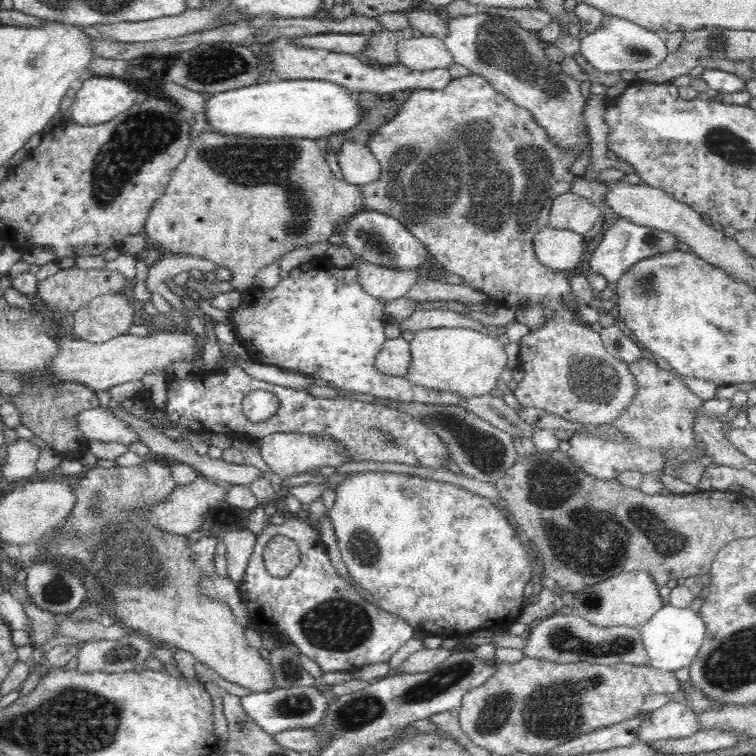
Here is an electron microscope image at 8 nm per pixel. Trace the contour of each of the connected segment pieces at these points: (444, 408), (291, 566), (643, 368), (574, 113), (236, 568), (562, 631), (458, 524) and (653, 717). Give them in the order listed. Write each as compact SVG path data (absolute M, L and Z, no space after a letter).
M377 397L376 404L398 409L398 411L412 416L419 422L424 422L434 434L440 436L443 444L450 452L452 460L460 467L461 472L474 480L494 485L519 460L513 437L510 434L492 426L486 420L478 418L478 416L462 408L461 405L402 402L401 400Z
M275 537L263 554L263 563L267 571L275 576L290 574L298 569L301 553L297 544L288 537Z
M640 358L640 360L636 360L636 362L632 362L632 364L628 364L628 369L632 371L632 374L636 377L636 382L639 385L639 392L635 396L635 400L632 402L631 406L628 406L624 413L616 419L616 422L602 424L600 426L611 426L613 430L618 430L623 436L623 440L618 443L618 441L606 441L606 438L596 437L594 435L590 435L590 433L577 433L574 436L568 437L568 441L570 442L570 449L568 450L567 454L572 461L574 461L574 465L576 467L580 467L586 474L590 474L590 477L594 477L594 479L598 479L598 481L608 481L611 479L616 479L621 472L626 472L626 470L638 470L638 472L646 473L646 472L654 472L658 470L664 470L666 462L670 460L670 457L666 457L668 452L678 452L680 448L690 448L690 446L695 445L694 439L694 422L696 422L696 411L698 409L702 409L702 405L706 400L702 400L698 398L696 394L694 394L687 386L686 383L681 380L681 375L676 373L676 376L673 375L673 370L667 365L656 365L653 364L646 358Z
M482 8L477 14L447 20L448 34L442 41L453 56L453 62L465 66L474 75L491 84L495 91L512 99L518 106L534 113L536 122L547 130L556 143L560 143L564 147L578 147L579 156L581 156L583 151L588 146L590 147L588 128L585 124L586 100L582 89L580 89L582 83L563 74L560 62L552 60L545 52L547 45L536 37L537 31L524 30L520 25L490 17L486 13L488 9Z
M236 530L236 532L228 532L224 538L224 544L228 546L228 554L226 554L228 576L236 582L241 582L246 574L249 559L255 548L256 536L250 530Z
M564 610L555 615L539 620L525 638L523 656L541 661L560 664L585 662L591 665L613 665L616 663L636 666L650 665L650 657L643 645L640 629L631 626L612 626L602 628L590 625L572 611Z
M361 470L360 472L350 473L340 477L340 481L334 487L336 489L336 502L328 511L335 535L337 545L342 554L342 562L348 569L348 574L354 582L360 584L364 590L377 600L378 606L387 610L390 614L395 614L410 626L420 626L420 628L440 628L440 630L423 630L427 635L446 636L446 643L454 641L454 636L460 632L468 632L474 628L492 628L494 630L505 630L506 626L516 623L516 618L523 610L524 588L530 582L530 574L534 559L530 556L528 547L525 547L516 536L516 531L508 523L504 513L500 511L496 504L465 490L464 488L424 478L412 477L410 474L404 474L396 470Z
M670 701L646 715L637 727L637 740L645 743L666 741L686 738L698 731L697 714L687 705Z

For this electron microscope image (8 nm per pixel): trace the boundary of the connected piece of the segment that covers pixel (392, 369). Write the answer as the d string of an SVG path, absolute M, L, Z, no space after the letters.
M400 336L386 339L375 356L375 367L384 374L404 377L410 361L409 342Z

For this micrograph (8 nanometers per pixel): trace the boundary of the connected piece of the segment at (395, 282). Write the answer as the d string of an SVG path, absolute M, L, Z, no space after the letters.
M360 263L356 266L358 284L370 293L370 296L392 302L406 293L416 284L416 272L397 272L397 269L381 268L378 265Z

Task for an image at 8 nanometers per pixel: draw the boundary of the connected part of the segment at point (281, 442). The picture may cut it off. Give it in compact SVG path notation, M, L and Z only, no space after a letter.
M270 434L255 442L268 468L282 480L322 466L340 467L344 464L340 462L340 454L336 454L336 442L312 442L312 438L300 438L300 434Z

